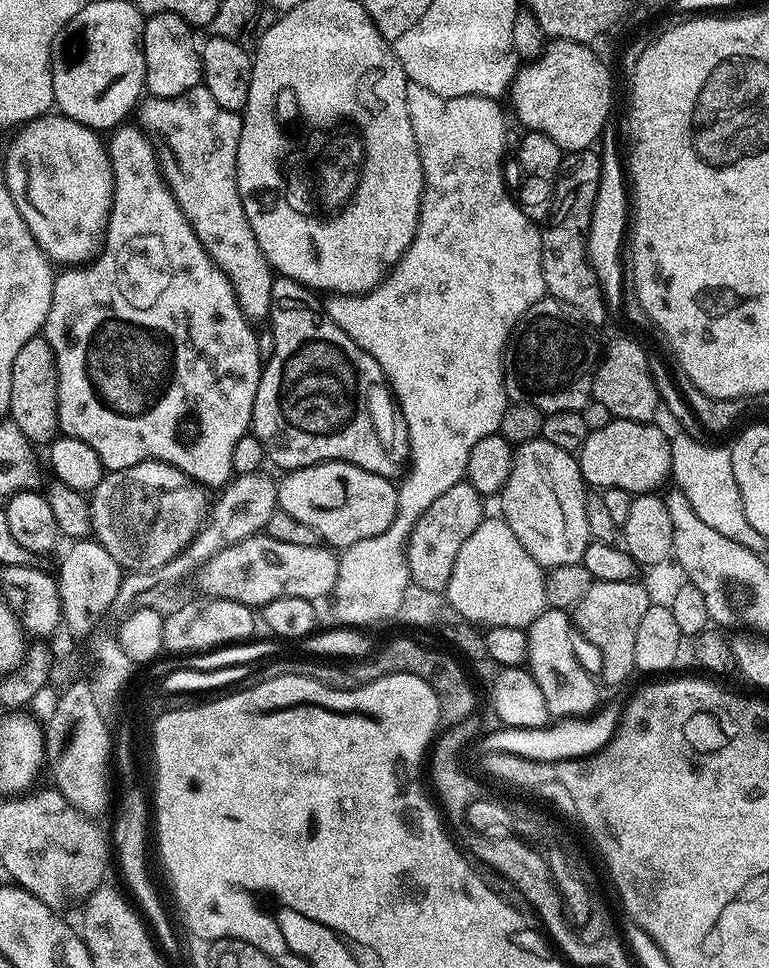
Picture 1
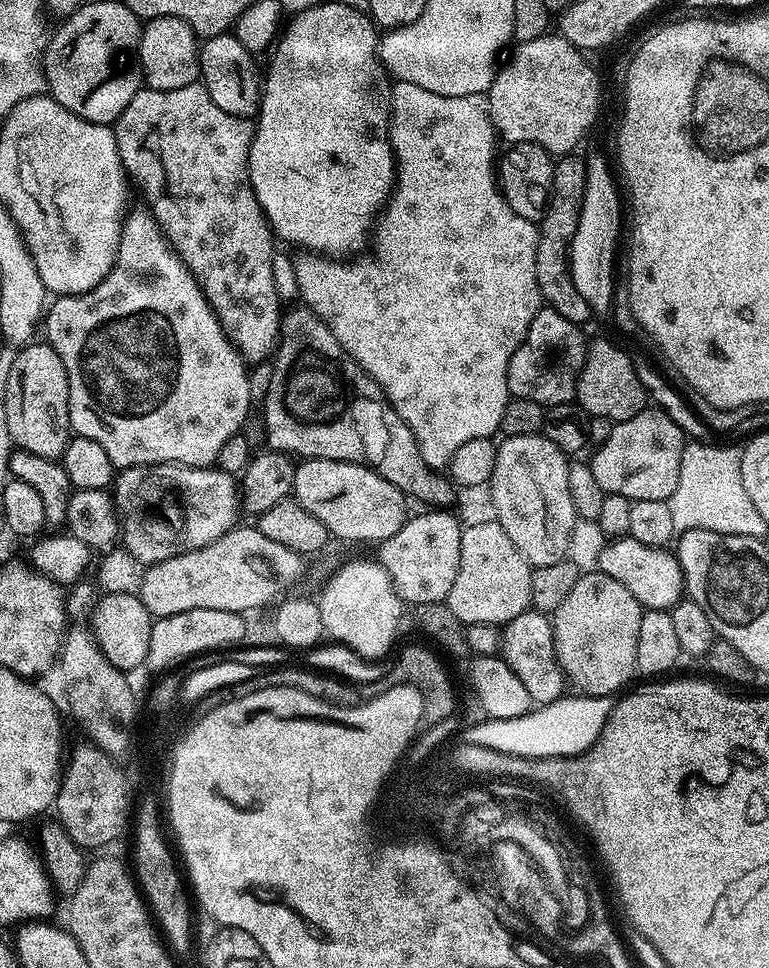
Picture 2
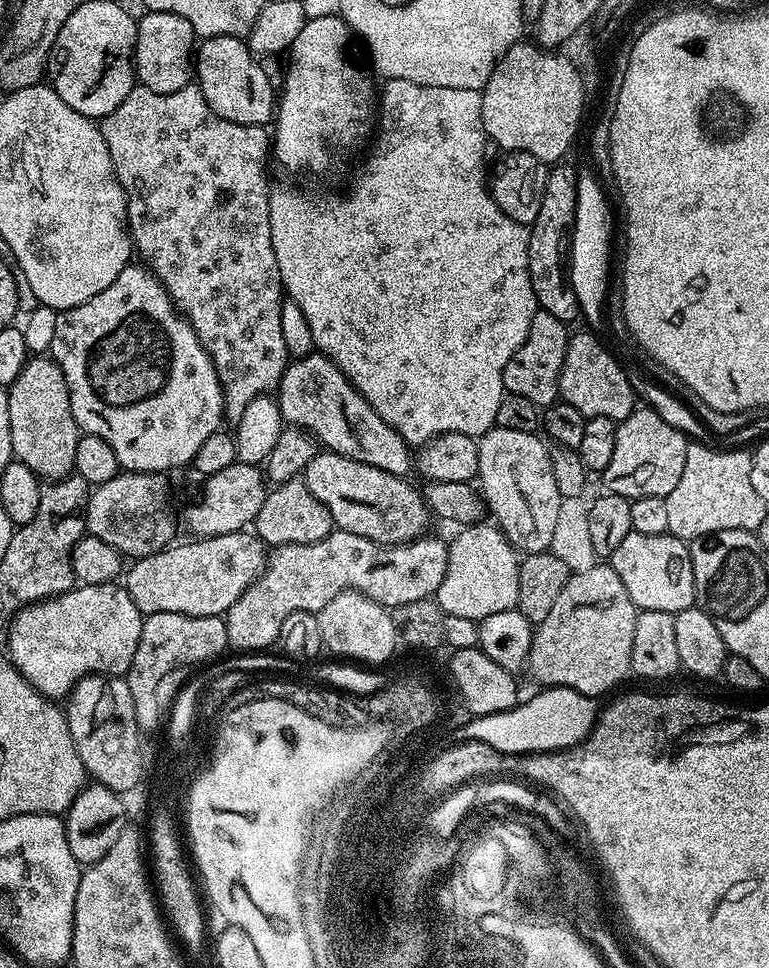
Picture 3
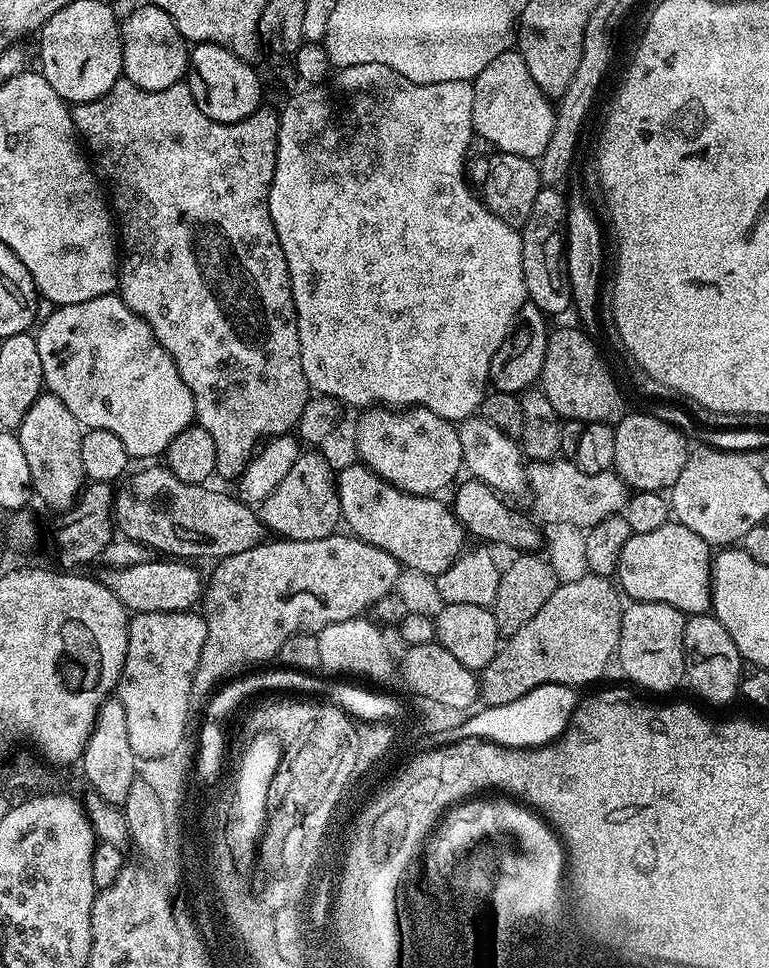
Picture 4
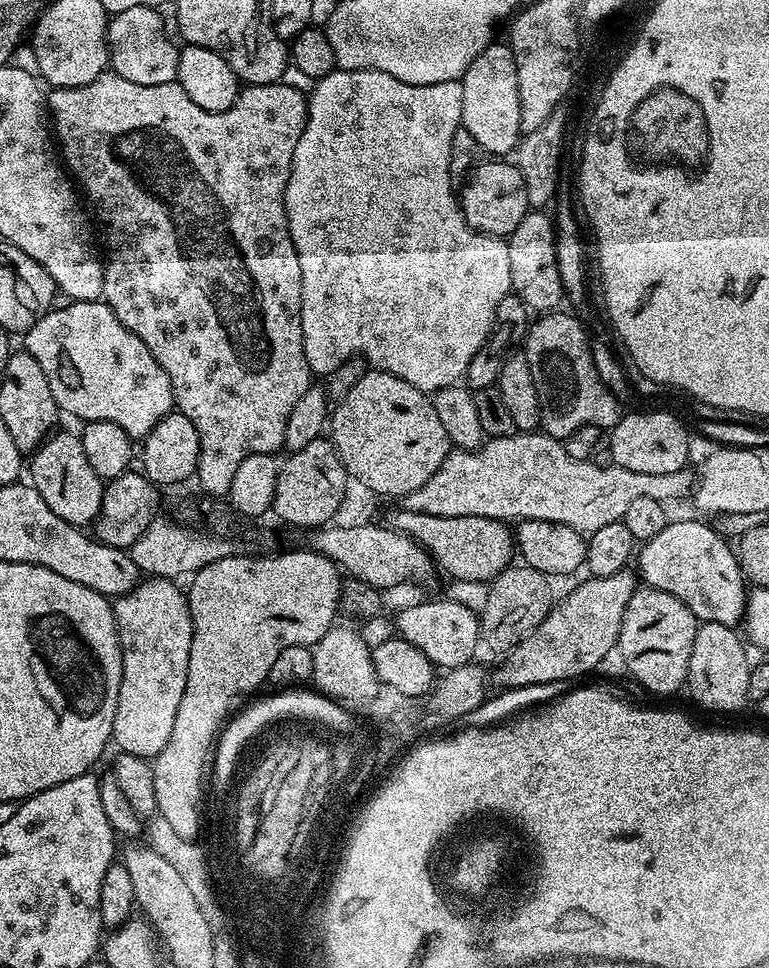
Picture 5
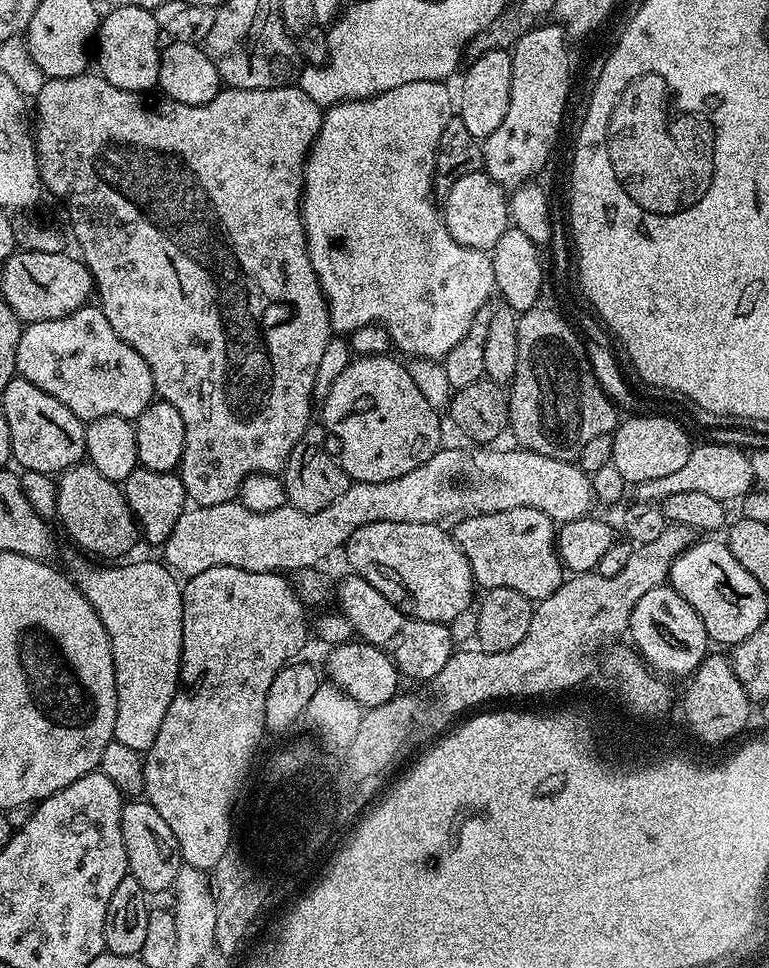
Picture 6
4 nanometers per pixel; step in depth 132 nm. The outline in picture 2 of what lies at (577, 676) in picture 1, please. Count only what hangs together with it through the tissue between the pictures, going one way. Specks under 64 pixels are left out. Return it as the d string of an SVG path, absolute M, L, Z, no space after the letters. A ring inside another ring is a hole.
M529 610L518 614L518 618L503 625L502 658L510 666L510 670L518 674L522 686L526 686L533 705L554 703L555 700L565 695L566 677L556 657L552 621L545 613Z

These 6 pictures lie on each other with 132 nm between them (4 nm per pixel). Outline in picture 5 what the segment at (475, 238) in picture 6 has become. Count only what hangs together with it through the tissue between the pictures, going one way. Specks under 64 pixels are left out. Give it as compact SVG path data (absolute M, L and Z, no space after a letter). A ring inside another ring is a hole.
M488 158L476 165L467 177L468 185L459 189L460 213L470 227L491 236L507 238L530 211L526 183L515 163L504 158Z

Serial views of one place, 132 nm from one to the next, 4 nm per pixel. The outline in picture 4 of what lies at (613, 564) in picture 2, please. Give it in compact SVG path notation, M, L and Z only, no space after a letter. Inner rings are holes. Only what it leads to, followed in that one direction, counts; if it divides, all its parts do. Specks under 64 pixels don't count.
M669 522L658 526L658 530L650 530L650 534L632 534L626 546L622 546L622 558L618 562L614 576L623 595L629 601L662 602L674 606L688 616L699 616L707 613L712 607L713 555L713 549L702 537L680 523Z

